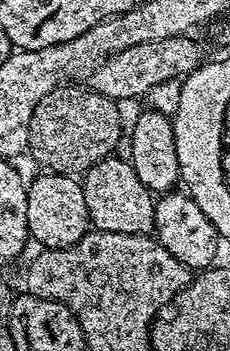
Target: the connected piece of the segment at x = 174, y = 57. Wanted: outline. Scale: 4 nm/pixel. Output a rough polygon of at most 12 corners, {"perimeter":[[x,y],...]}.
{"perimeter":[[187,35],[133,45],[89,75],[116,101],[147,95],[200,66]]}

